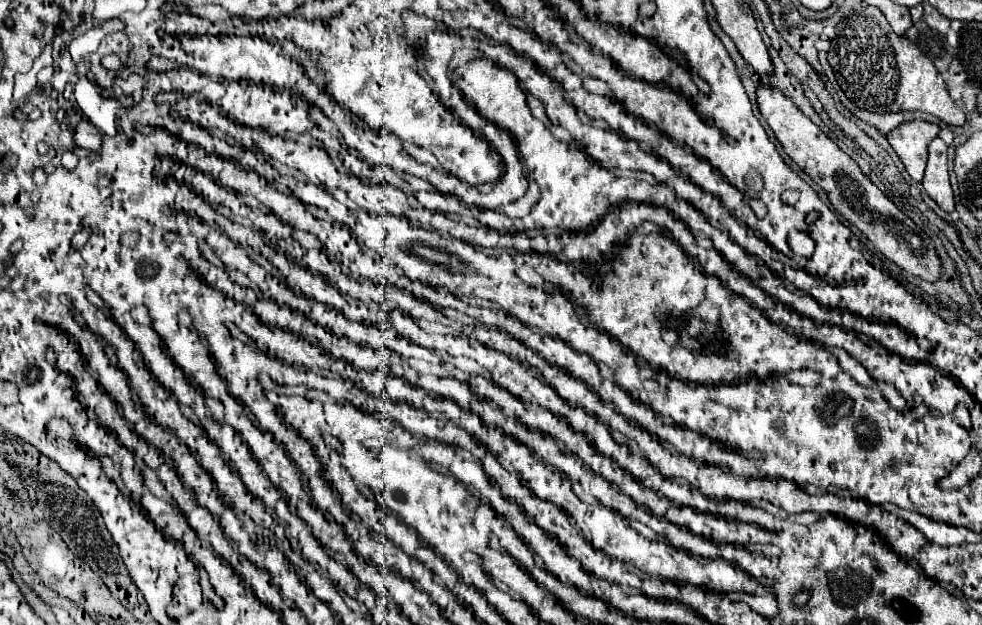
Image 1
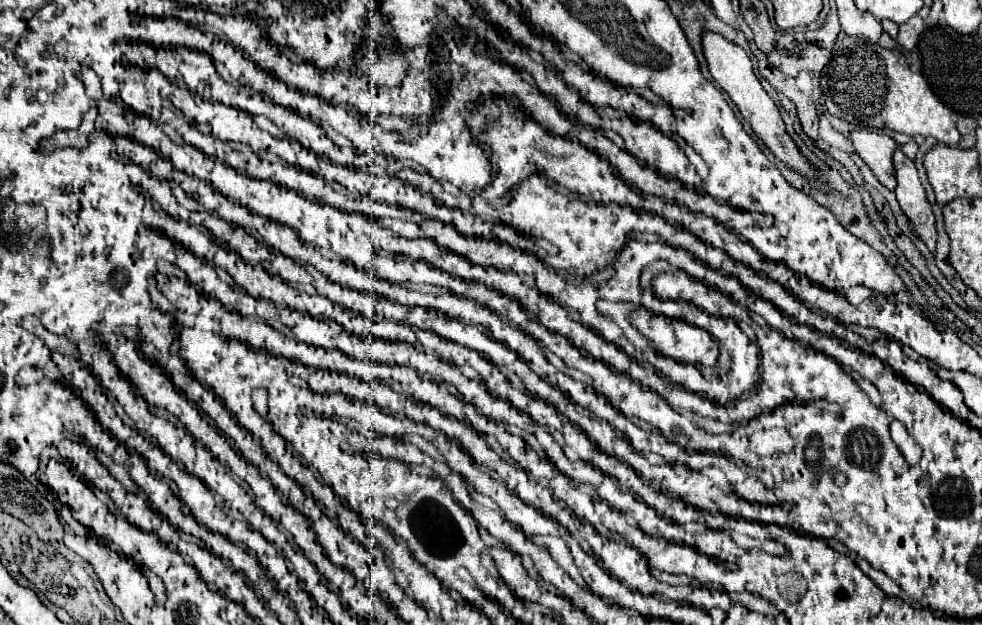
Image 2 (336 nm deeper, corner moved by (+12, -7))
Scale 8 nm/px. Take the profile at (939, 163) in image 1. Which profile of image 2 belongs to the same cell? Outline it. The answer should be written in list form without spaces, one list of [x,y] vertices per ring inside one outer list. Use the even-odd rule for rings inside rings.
[[[897,149],[897,153],[893,155],[893,163],[895,163],[895,171],[897,171],[895,173],[895,177],[897,177],[897,189],[895,189],[897,201],[899,201],[901,209],[905,211],[905,215],[915,225],[915,231],[925,241],[929,251],[933,251],[935,243],[937,243],[935,215],[933,215],[931,205],[927,201],[925,189],[919,181],[915,161],[909,159],[901,149]]]

